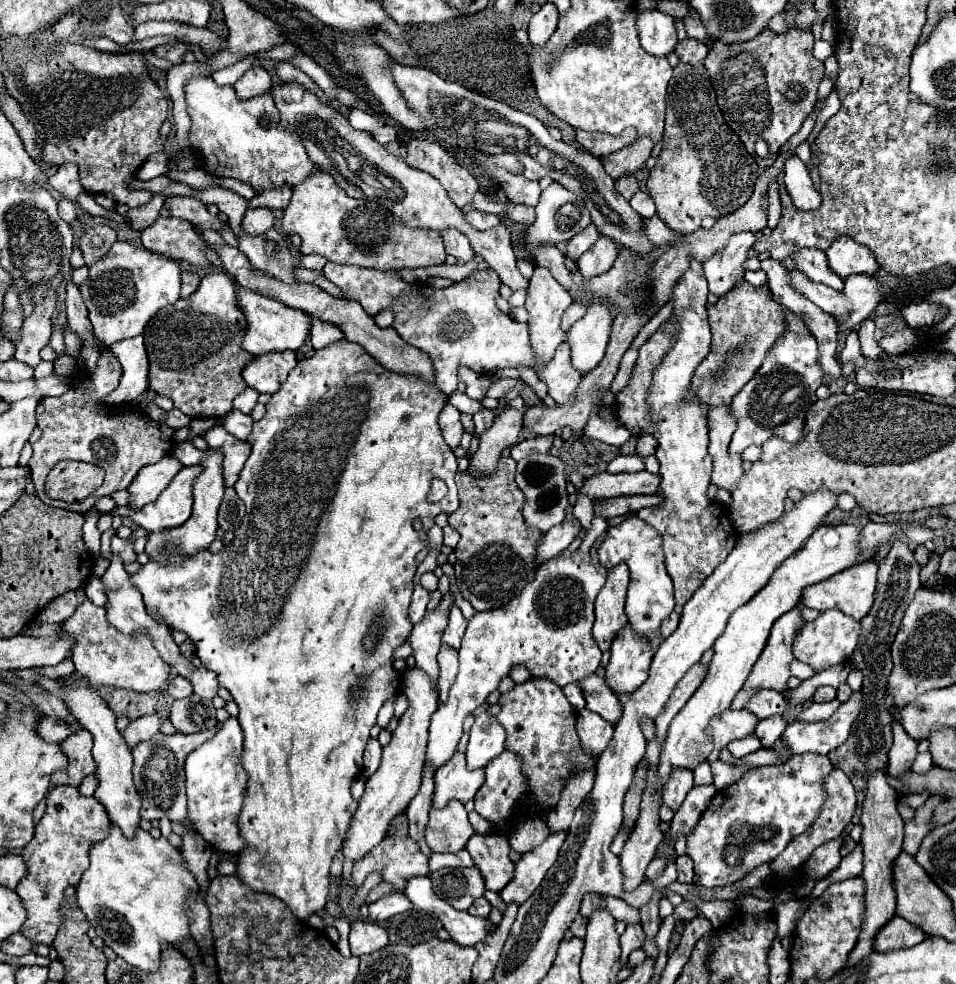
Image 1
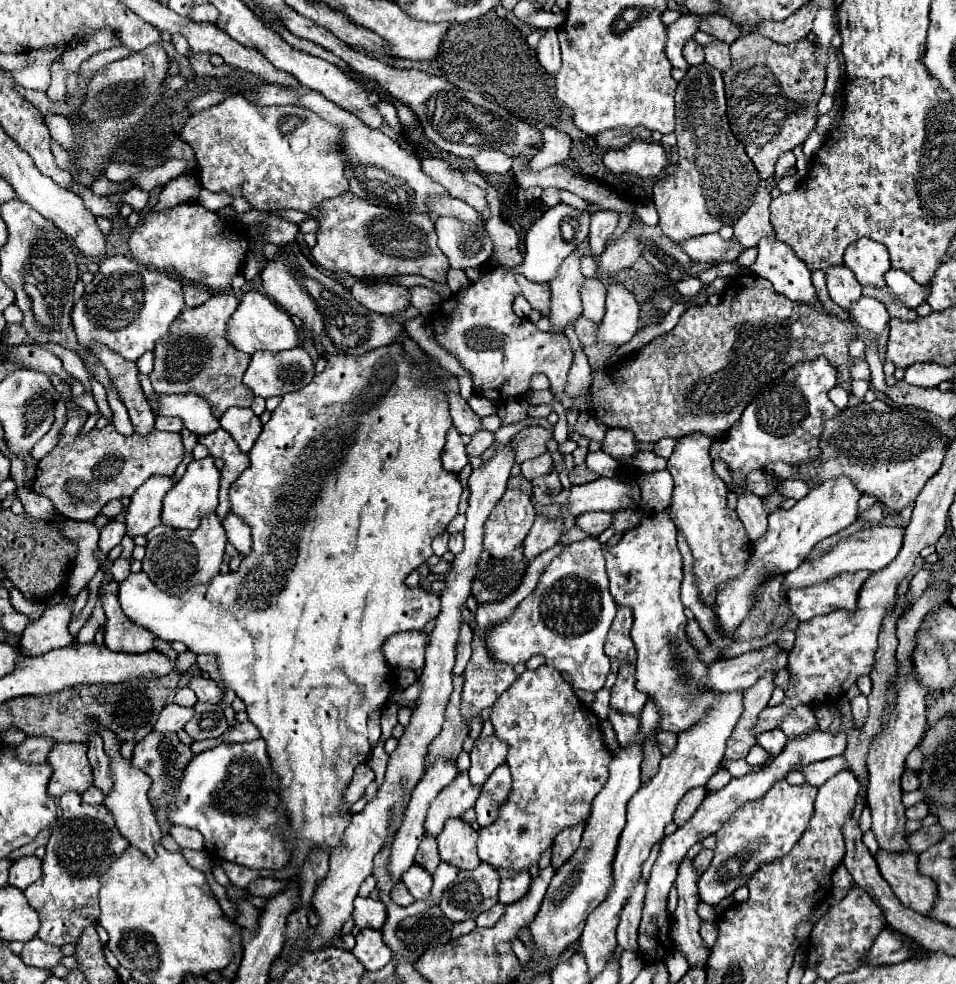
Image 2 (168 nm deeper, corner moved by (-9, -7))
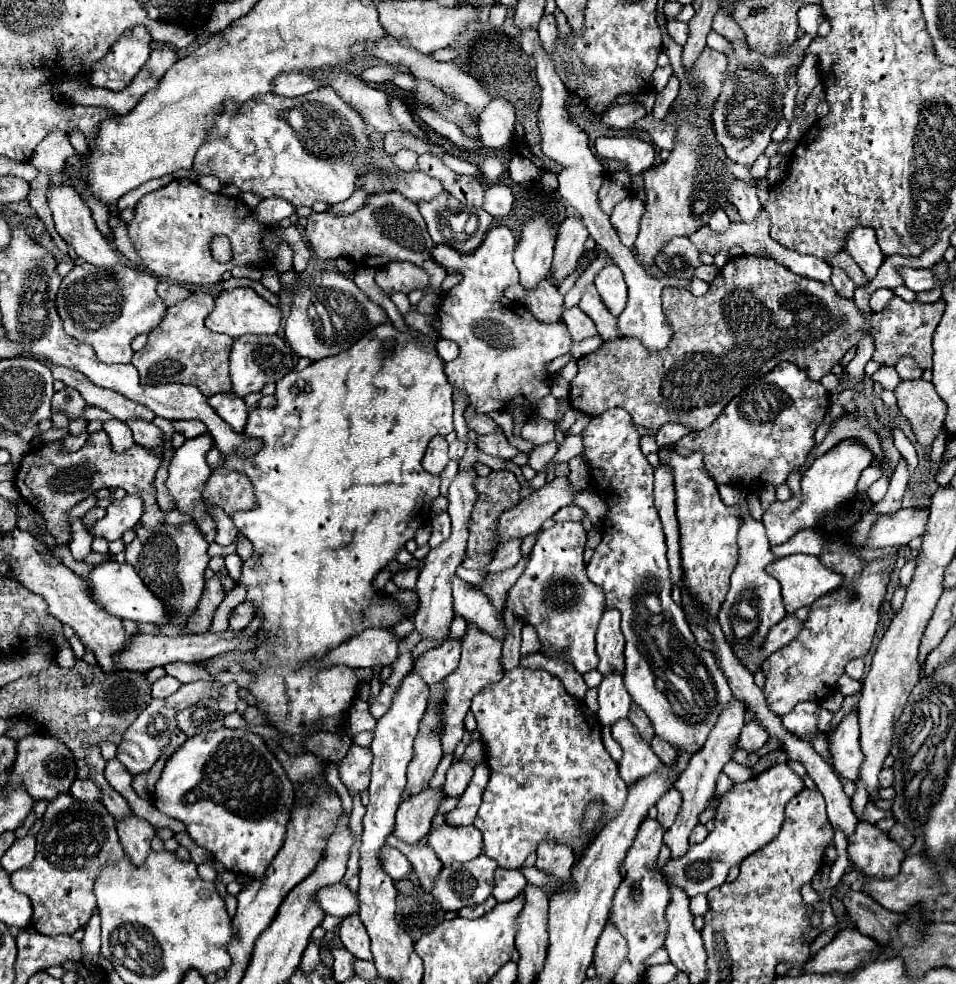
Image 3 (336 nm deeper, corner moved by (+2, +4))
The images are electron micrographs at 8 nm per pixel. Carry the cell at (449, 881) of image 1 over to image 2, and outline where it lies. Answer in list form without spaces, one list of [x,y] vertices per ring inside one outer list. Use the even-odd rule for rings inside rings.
[[[481,863],[473,871],[459,871],[457,879],[447,887],[441,899],[441,911],[453,923],[477,919],[479,913],[497,903],[499,873],[489,863]]]

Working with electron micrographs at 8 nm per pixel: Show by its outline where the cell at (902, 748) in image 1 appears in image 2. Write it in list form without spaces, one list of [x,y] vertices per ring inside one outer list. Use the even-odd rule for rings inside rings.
[[[905,771],[901,777],[901,789],[903,791],[915,791],[919,787],[919,779],[915,775],[915,771]]]

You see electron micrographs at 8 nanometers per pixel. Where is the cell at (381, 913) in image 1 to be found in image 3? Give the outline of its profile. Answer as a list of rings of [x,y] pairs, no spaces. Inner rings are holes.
[[[334,884],[330,888],[322,888],[318,892],[318,900],[324,912],[332,916],[352,916],[358,914],[360,904],[358,904],[358,894],[354,894],[346,884]]]

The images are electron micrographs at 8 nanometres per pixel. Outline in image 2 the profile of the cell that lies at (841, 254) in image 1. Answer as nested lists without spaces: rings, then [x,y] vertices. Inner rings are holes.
[[[861,237],[845,249],[845,265],[855,273],[861,285],[873,287],[883,287],[885,273],[891,269],[887,247],[867,237]]]

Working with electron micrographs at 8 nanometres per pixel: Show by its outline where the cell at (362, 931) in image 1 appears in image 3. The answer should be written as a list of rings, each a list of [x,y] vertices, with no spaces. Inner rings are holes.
[[[346,916],[340,924],[338,936],[348,952],[352,952],[360,960],[372,960],[370,952],[370,938],[360,920],[360,916]]]

